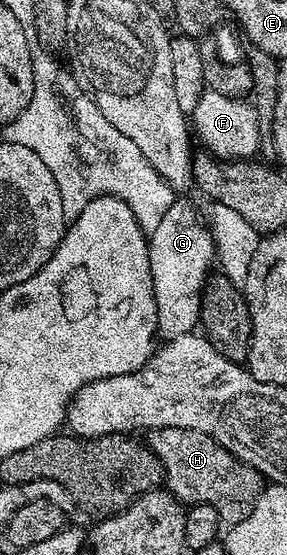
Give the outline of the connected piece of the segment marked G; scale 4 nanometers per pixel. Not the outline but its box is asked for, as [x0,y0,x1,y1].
[149,197,216,340]

